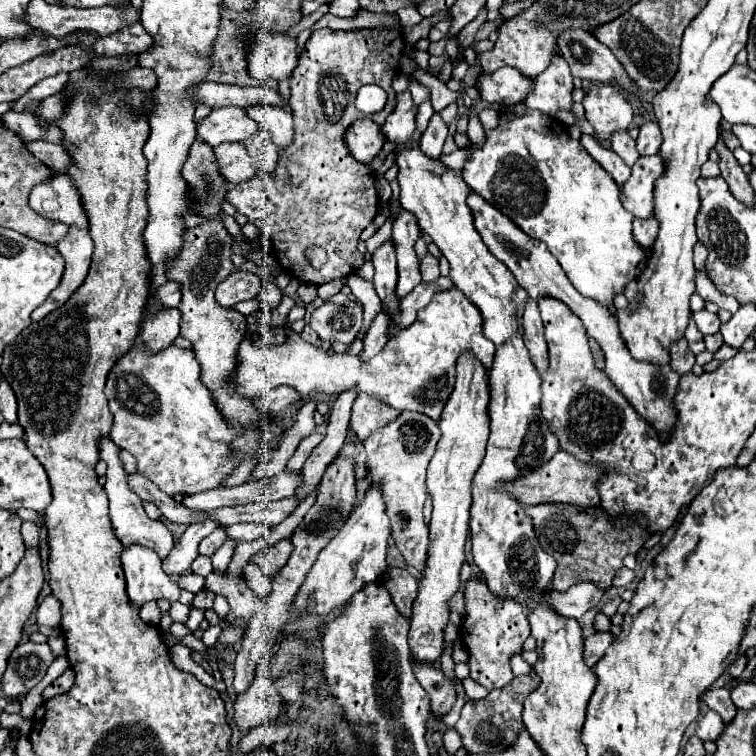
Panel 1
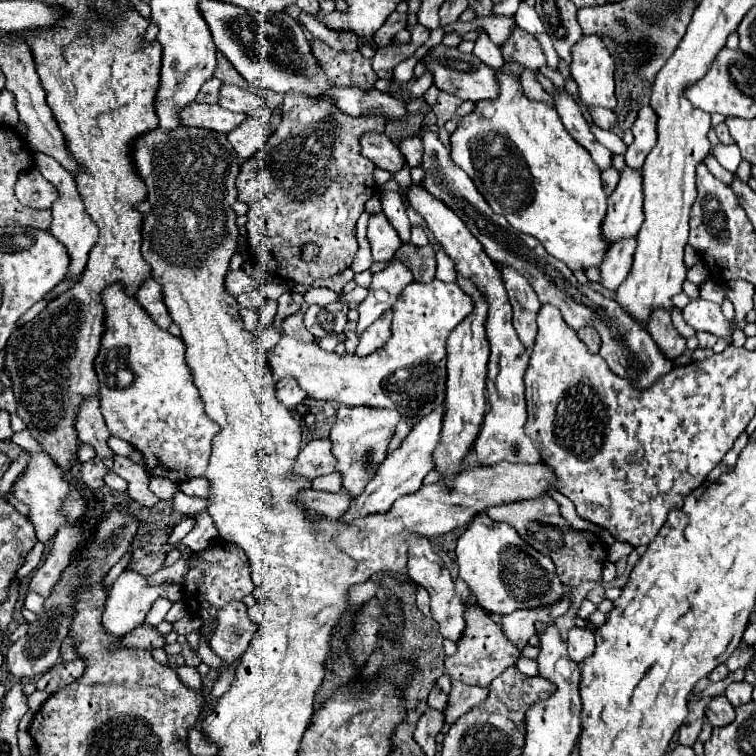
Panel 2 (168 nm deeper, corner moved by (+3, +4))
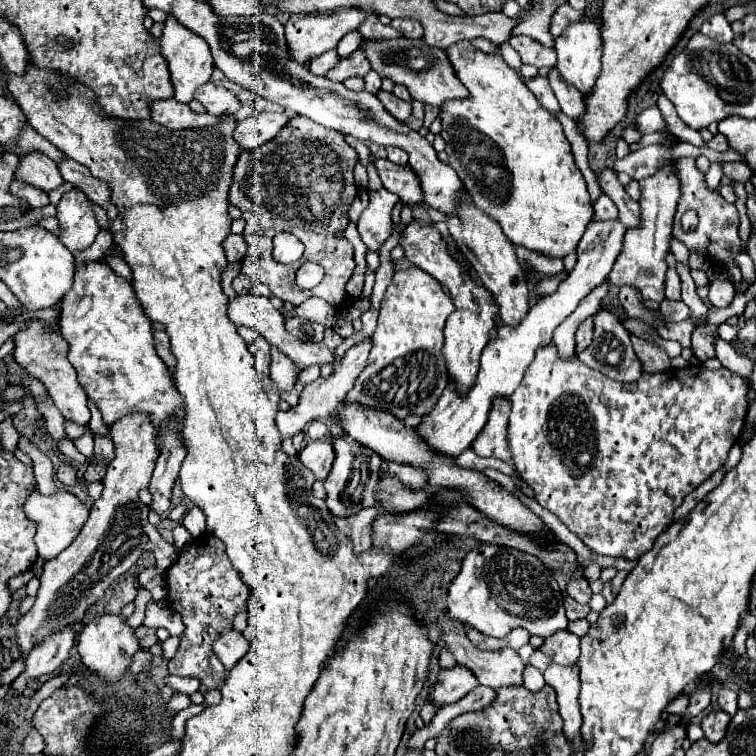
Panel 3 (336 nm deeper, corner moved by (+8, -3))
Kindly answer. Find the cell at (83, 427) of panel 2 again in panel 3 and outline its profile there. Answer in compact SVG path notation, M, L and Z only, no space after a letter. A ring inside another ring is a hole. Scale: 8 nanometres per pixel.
M28 320L26 328L14 336L16 362L48 388L48 394L52 396L56 408L62 412L64 418L86 426L90 422L90 410L86 406L86 392L78 384L76 370L68 362L66 356L68 356L68 342L62 338L62 334L46 328L46 324L42 320Z

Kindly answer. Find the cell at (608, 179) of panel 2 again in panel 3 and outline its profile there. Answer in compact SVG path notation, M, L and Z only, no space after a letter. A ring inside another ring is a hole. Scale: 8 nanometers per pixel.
M600 194L598 202L594 204L594 214L596 214L598 220L616 220L618 218L618 208L606 194Z

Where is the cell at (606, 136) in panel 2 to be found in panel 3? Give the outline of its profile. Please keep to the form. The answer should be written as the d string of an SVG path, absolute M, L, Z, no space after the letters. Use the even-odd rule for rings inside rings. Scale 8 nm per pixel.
M680 142L671 149L667 149L659 144L644 146L644 148L638 148L636 152L630 152L626 158L622 160L616 160L614 162L614 170L616 172L626 172L628 176L636 178L636 180L642 180L642 178L648 178L652 176L652 172L656 174L656 170L666 164L666 161L678 159L680 157L692 157L704 155L710 162L746 162L740 152L728 148L728 152L720 154L704 146L703 148L697 148L690 143Z

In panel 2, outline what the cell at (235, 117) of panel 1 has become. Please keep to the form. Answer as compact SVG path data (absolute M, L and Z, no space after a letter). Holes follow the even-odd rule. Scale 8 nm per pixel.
M193 103L181 111L181 125L211 129L217 133L229 133L247 119L245 113L233 113L221 105Z

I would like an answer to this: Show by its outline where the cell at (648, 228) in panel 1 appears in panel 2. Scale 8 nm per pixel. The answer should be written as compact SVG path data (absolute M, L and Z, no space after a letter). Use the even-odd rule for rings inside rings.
M635 237L621 239L621 241L613 243L613 249L609 249L609 253L599 269L603 287L607 287L609 291L615 291L625 281L625 277L629 275L631 265L633 265L635 247L637 247Z

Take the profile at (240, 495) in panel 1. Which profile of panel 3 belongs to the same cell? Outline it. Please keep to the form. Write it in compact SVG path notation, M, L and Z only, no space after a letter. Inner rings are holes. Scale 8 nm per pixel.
M316 440L306 444L306 448L300 454L300 462L314 472L316 480L324 480L330 474L334 462L332 440Z

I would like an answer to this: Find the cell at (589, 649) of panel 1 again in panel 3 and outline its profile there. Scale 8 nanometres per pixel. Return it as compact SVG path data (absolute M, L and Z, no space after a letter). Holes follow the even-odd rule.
M560 630L554 636L544 638L544 644L538 650L550 656L556 664L572 666L578 662L580 656L580 638L570 634L568 630Z

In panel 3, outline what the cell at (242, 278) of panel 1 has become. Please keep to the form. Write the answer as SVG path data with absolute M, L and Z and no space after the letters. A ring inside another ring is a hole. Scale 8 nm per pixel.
M238 274L238 276L232 280L232 286L234 286L236 294L244 294L244 292L250 292L252 280L250 280L246 274Z

